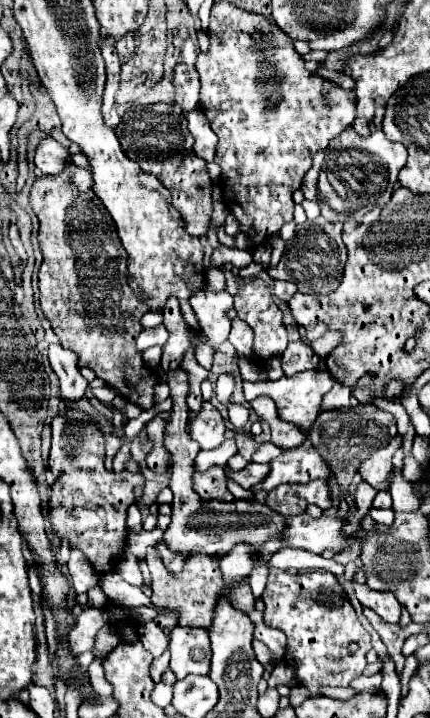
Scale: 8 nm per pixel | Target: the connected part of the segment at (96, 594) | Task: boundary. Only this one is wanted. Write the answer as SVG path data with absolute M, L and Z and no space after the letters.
M93 587L93 589L89 591L89 603L91 603L93 607L97 607L97 609L105 609L107 597L105 597L105 593L101 591L101 587Z

